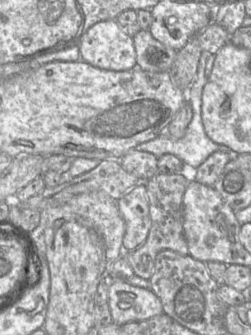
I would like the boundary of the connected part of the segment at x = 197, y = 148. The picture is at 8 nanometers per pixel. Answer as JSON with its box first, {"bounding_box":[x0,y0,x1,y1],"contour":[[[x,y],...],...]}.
{"bounding_box":[136,68,231,172],"contour":[[[198,68],[194,82],[187,90],[187,102],[192,107],[193,118],[184,137],[173,139],[163,133],[153,140],[138,145],[136,149],[152,153],[156,157],[173,154],[183,161],[187,172],[196,170],[214,152],[231,153],[228,146],[213,142],[203,127],[202,94],[207,80],[203,68]]]}

